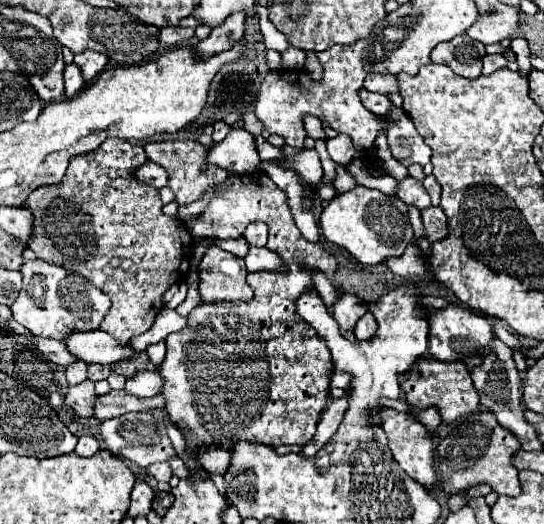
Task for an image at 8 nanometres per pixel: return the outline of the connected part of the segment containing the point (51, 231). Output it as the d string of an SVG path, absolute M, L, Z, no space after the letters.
M107 138L97 150L73 158L61 184L41 186L33 190L23 204L23 208L27 208L35 218L29 248L41 260L53 262L85 276L113 300L113 306L107 318L103 320L101 330L115 336L121 344L127 344L133 336L143 334L151 328L155 316L163 308L161 294L171 284L179 282L185 272L189 272L189 262L193 256L193 238L187 232L185 224L179 218L163 216L163 202L159 198L159 190L153 186L139 184L135 178L137 166L145 164L145 160L149 158L143 146L131 142L117 142L117 138Z

